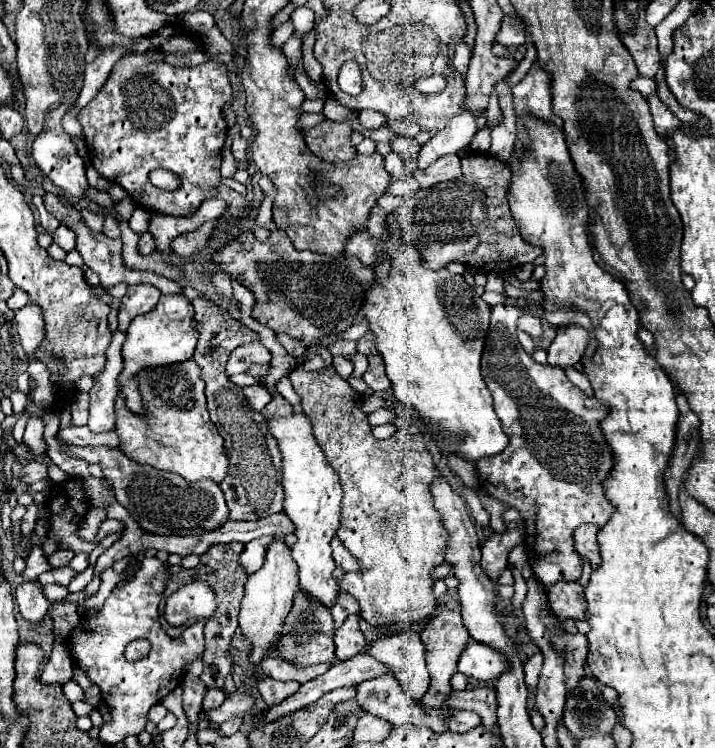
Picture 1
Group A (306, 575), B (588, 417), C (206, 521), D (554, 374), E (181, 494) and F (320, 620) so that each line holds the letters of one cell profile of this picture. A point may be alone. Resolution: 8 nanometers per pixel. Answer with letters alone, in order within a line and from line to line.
A
B D
C E
F

